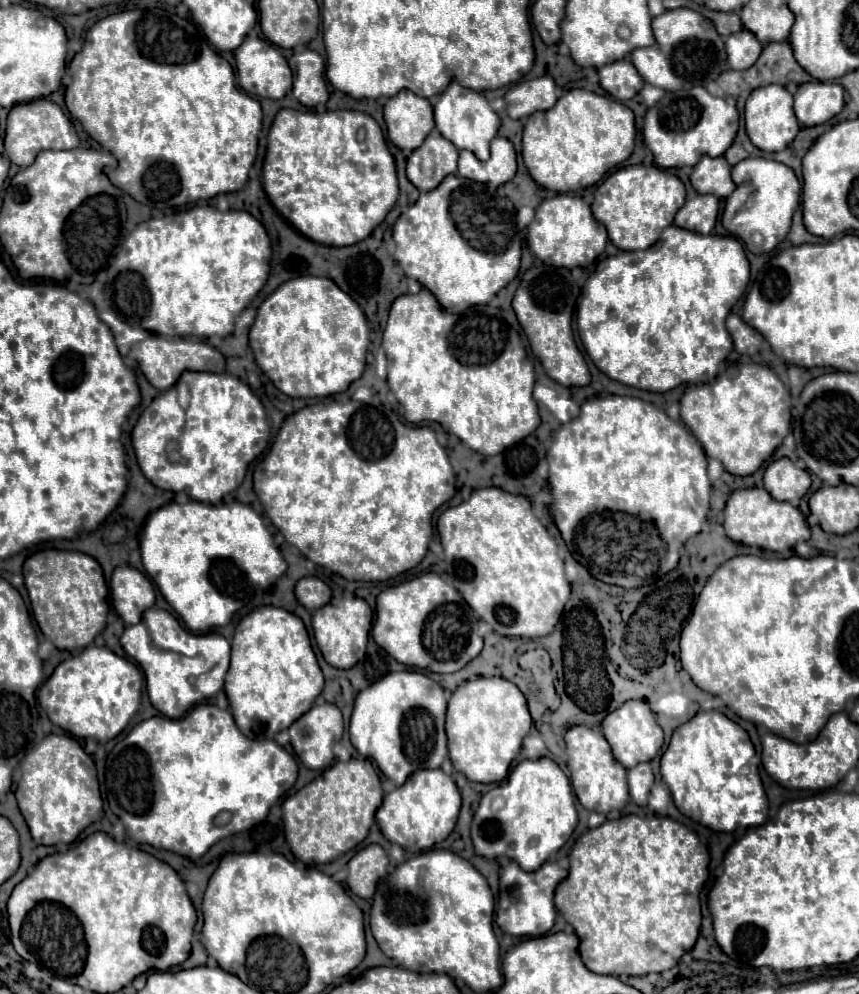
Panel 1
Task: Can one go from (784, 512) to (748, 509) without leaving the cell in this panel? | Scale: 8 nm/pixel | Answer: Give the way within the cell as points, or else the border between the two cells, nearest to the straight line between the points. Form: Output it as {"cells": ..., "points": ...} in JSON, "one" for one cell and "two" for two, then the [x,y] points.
{"cells":"one","points":[[783,518],[759,509]]}

